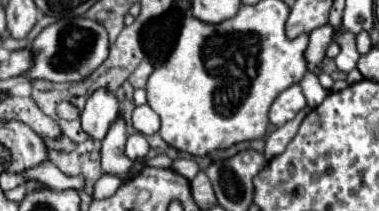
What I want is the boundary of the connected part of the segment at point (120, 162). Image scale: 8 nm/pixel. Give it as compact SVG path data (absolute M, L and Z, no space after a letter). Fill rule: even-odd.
M123 113L117 115L113 125L109 127L105 139L101 141L101 167L109 175L117 177L127 177L131 173L131 159L127 159L125 151L125 141L127 141L127 129L125 129L125 119Z

